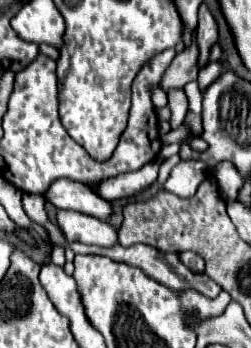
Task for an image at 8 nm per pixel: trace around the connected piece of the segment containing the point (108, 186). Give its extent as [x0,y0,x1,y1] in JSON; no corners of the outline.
[87,162,159,200]

